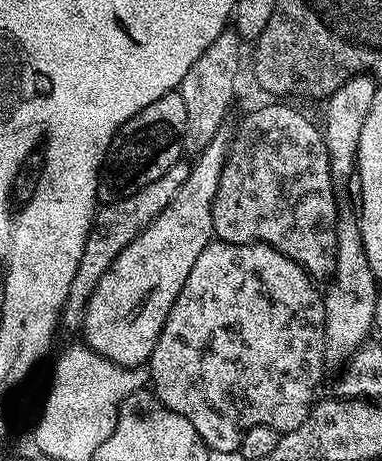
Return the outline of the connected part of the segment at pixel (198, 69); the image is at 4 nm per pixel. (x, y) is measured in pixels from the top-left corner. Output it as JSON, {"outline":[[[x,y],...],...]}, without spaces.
{"outline":[[[227,29],[207,45],[203,57],[187,69],[187,77],[183,77],[179,93],[183,97],[183,106],[187,108],[187,129],[183,129],[184,154],[196,157],[207,145],[211,145],[211,137],[226,122],[225,114],[233,103],[233,90],[237,87],[237,74],[241,71],[241,46],[243,40],[236,30]]]}

